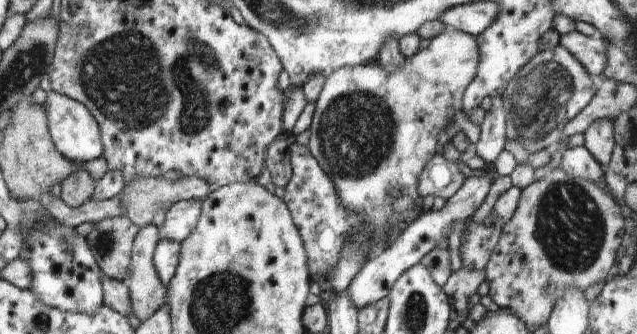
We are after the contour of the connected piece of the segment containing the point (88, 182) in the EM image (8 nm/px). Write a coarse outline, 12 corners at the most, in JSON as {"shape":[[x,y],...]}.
{"shape":[[77,170],[61,183],[60,200],[74,209],[88,203],[96,181]]}

